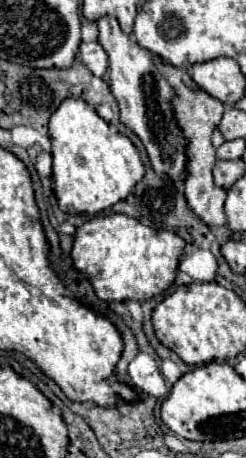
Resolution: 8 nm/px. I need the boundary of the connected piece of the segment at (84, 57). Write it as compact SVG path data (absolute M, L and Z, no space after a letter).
M97 41L81 43L79 47L79 61L95 75L101 77L107 71L107 53Z

